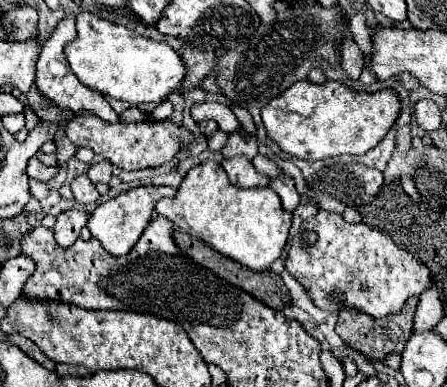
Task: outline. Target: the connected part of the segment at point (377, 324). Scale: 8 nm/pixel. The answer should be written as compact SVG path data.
M409 300L405 304L405 310L401 310L397 316L387 316L387 318L373 318L365 312L359 312L355 308L343 308L339 312L339 320L335 326L335 332L343 338L343 342L359 352L363 352L365 356L373 358L373 360L383 360L387 354L391 352L403 352L405 344L409 340L409 336L413 334L413 314L415 314L415 300Z

